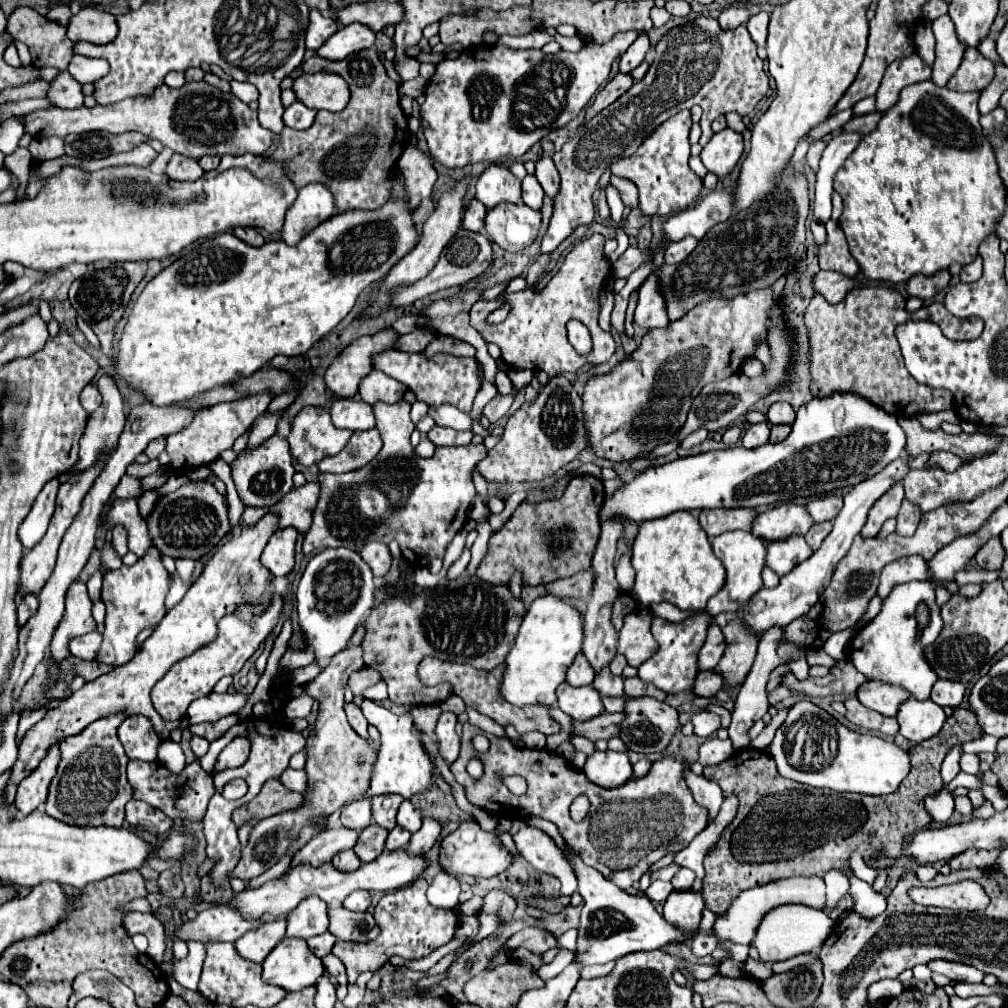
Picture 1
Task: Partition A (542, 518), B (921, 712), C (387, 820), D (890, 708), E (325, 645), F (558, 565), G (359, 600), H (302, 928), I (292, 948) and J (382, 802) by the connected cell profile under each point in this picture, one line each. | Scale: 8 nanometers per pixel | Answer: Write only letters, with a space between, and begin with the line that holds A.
A F
B
C J
D
E G
H
I

